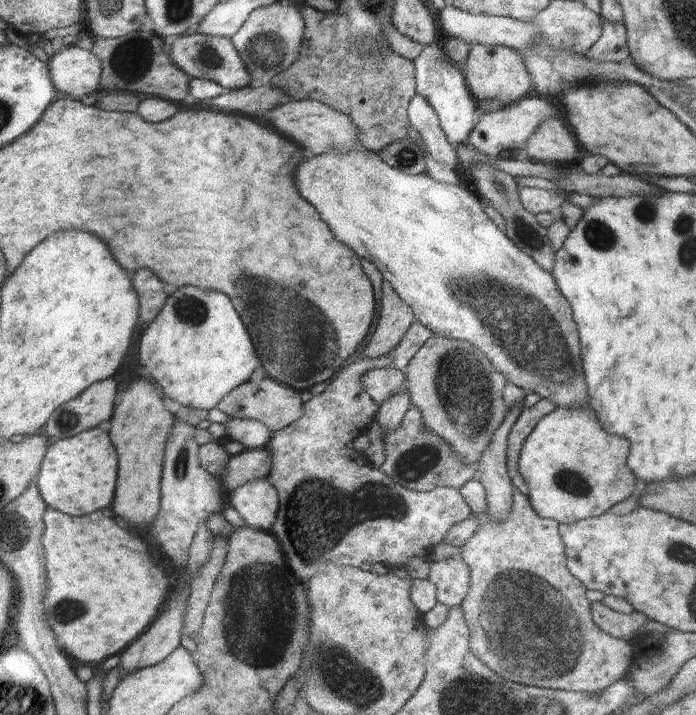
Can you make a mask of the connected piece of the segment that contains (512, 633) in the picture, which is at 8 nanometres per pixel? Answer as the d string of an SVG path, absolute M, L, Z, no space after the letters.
M514 486L513 488L513 508L510 510L506 520L494 520L486 512L476 514L478 529L474 535L465 542L460 548L461 559L470 568L470 586L465 600L460 604L464 610L464 620L470 630L469 650L494 674L500 676L503 680L518 680L520 684L534 686L550 690L566 690L572 692L582 692L582 694L598 694L604 692L610 684L618 680L626 679L630 674L630 668L634 662L634 648L626 640L621 640L608 634L605 634L600 628L594 625L591 618L590 603L585 596L585 587L568 571L565 558L565 547L559 534L559 523L556 520L540 517L532 508L528 496L524 496Z

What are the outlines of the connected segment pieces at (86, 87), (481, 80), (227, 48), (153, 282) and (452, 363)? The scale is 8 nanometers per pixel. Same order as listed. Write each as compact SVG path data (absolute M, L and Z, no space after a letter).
M68 45L62 52L55 54L48 61L50 79L55 89L68 95L69 99L82 99L84 96L99 91L101 62L91 51Z
M475 44L471 48L462 74L467 88L476 100L496 100L506 106L528 97L528 92L534 87L520 53L506 46Z
M191 32L186 36L180 36L172 48L170 48L170 59L179 70L182 70L188 77L194 79L206 79L228 91L243 89L250 85L252 78L238 55L237 49L230 39L224 37L204 36Z
M142 268L134 274L132 278L134 282L134 292L138 296L139 312L138 326L141 324L149 324L162 310L164 302L169 293L169 289L164 283L154 276L148 268Z
M437 333L416 352L405 376L411 406L419 409L426 429L446 440L466 464L478 464L506 415L506 376L474 344Z

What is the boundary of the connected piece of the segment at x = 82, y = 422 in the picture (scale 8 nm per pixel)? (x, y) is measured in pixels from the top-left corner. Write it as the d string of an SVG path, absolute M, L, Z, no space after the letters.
M114 378L92 384L66 404L50 414L43 428L43 434L49 441L71 438L92 428L101 422L110 421L114 414L114 399L118 386Z

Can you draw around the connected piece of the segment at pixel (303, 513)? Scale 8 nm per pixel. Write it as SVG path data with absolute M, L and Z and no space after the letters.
M358 355L353 361L348 361L348 364L340 369L340 372L335 374L330 384L318 395L313 395L308 402L303 404L303 416L290 424L287 428L271 434L268 445L264 448L265 452L270 455L270 467L267 473L268 481L276 488L279 497L279 508L276 516L276 521L271 529L271 534L278 540L280 548L282 548L283 556L286 556L287 567L298 576L299 580L306 582L312 576L326 570L328 566L352 566L360 567L362 564L380 563L387 568L405 567L410 562L410 558L430 557L431 551L439 543L444 540L446 533L455 524L468 519L471 514L471 509L464 501L464 498L458 492L458 489L448 487L437 487L428 492L417 492L403 488L400 484L396 484L391 480L381 469L375 469L369 463L366 457L355 457L353 451L350 451L346 445L349 441L354 441L360 435L367 431L368 424L371 424L378 416L379 404L376 403L364 389L361 382L361 377L366 371L376 369L379 365L392 365L392 356L380 356L380 358L360 358Z

